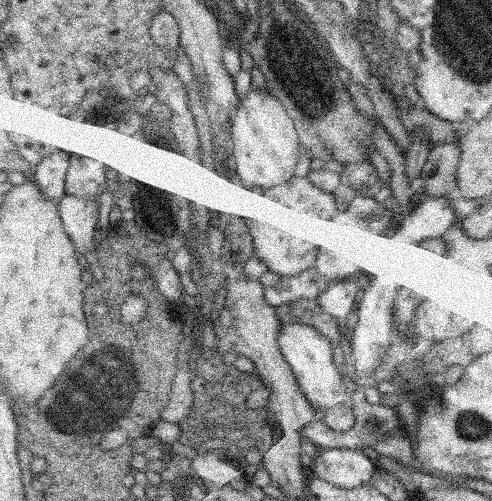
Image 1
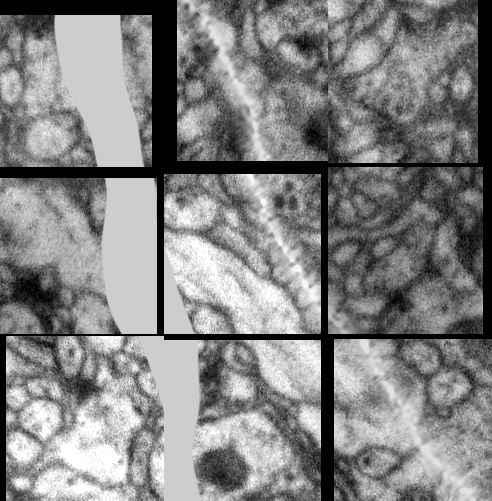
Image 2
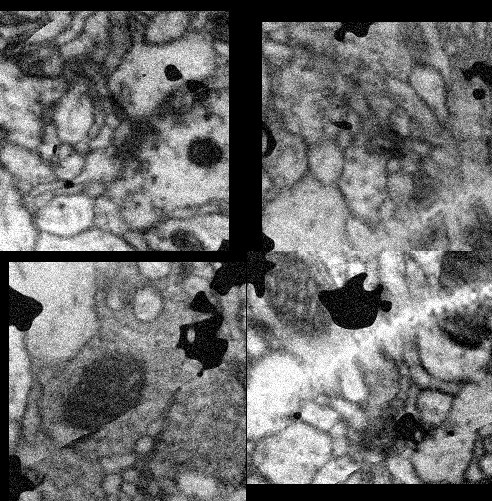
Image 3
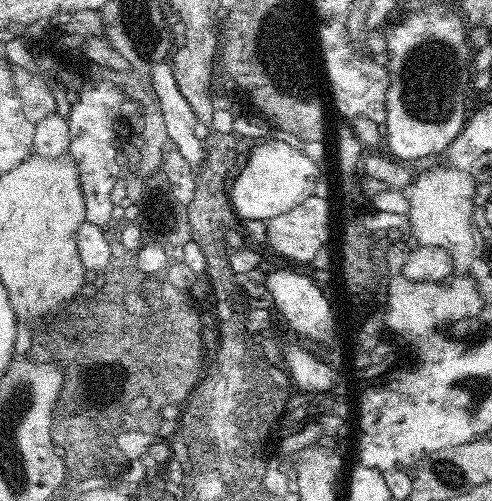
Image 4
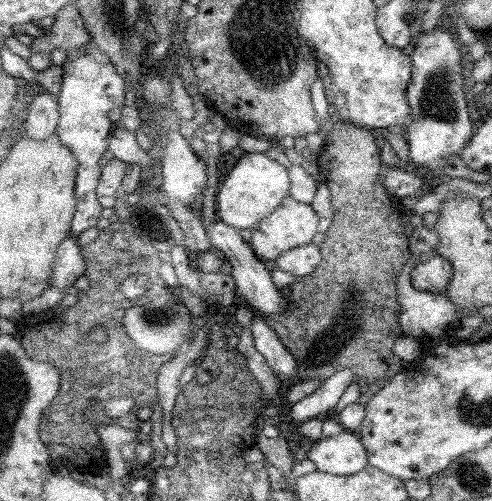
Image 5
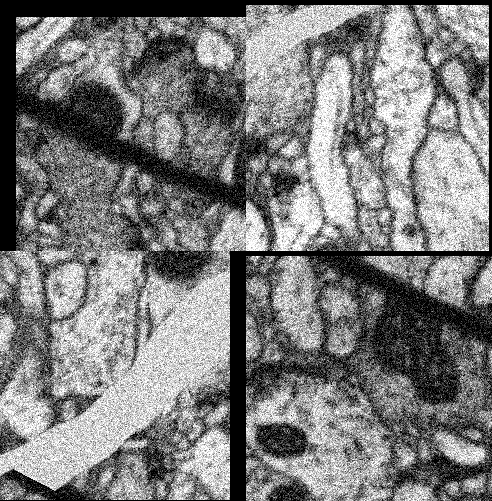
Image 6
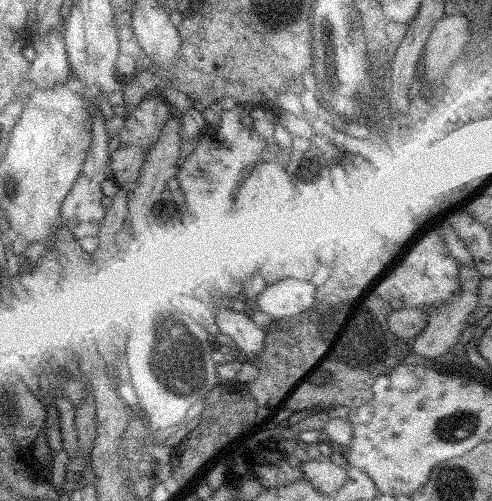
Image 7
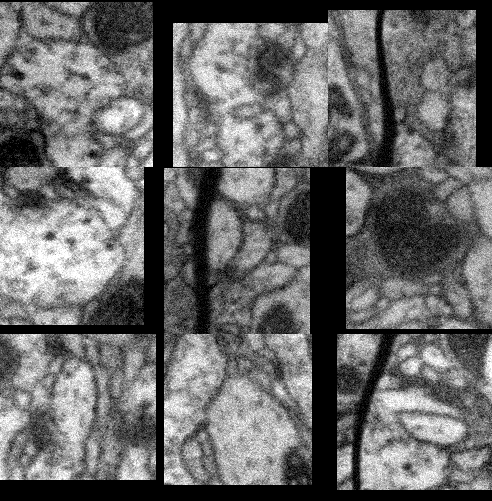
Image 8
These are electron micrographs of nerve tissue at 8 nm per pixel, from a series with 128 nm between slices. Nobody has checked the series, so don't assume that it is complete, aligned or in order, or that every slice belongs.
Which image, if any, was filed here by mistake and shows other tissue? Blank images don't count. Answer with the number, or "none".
2

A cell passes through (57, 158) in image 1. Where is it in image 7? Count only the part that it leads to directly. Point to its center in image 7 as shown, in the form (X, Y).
(50, 70)

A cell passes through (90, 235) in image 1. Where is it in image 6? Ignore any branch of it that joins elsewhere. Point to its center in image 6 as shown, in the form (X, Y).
(209, 51)

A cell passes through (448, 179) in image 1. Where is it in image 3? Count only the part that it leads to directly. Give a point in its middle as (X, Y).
(433, 407)

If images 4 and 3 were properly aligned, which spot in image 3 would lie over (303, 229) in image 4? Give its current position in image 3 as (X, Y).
(289, 457)

